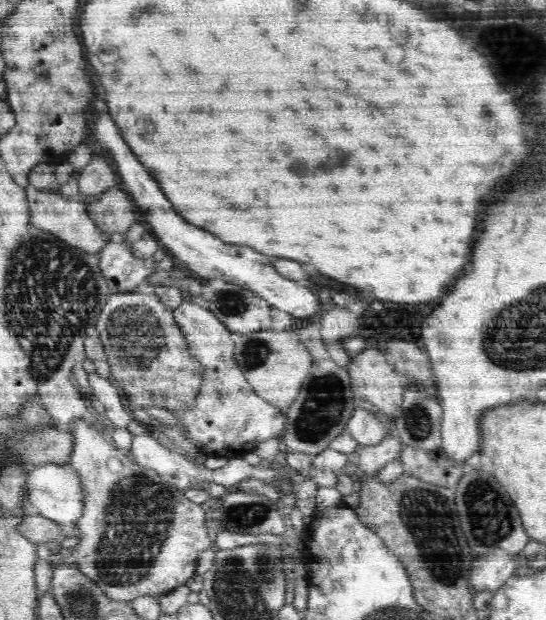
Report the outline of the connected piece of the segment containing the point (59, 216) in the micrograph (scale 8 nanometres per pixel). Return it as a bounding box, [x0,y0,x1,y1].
[26,187,110,253]

